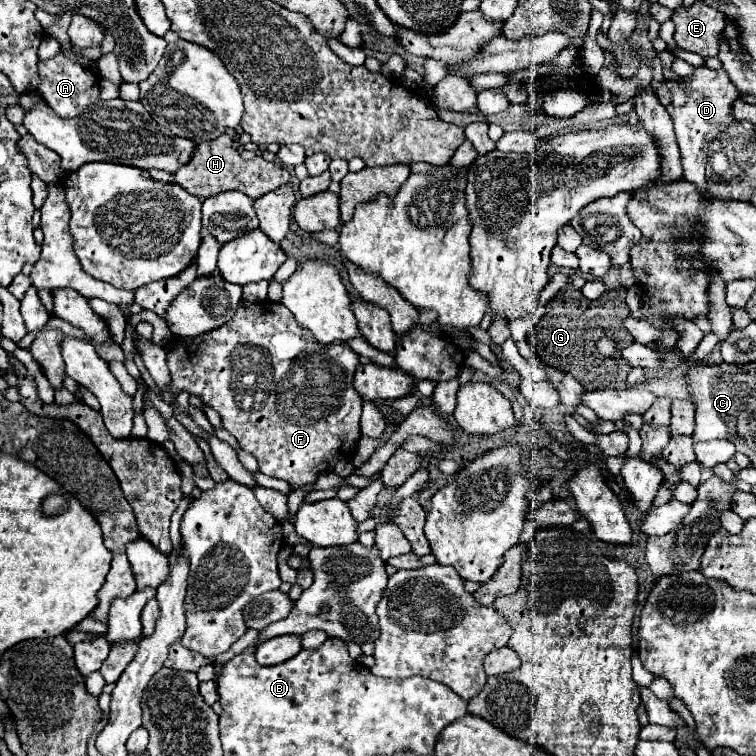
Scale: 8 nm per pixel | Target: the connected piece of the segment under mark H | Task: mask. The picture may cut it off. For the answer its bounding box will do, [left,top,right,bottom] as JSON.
[175,134,289,200]

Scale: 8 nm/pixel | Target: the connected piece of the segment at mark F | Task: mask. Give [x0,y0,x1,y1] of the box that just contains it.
[167,300,361,488]

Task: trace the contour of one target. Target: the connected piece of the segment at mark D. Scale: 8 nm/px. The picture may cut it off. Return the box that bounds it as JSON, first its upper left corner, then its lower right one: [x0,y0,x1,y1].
[657,66,741,192]

